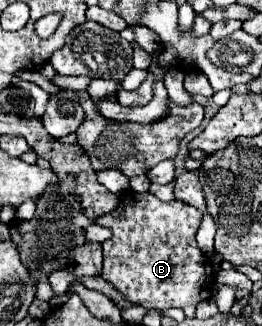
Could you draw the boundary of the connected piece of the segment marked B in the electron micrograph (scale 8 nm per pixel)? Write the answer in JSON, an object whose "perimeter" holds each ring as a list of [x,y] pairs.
{"perimeter":[[[125,190],[121,194],[121,204],[95,220],[95,224],[101,224],[113,232],[113,236],[107,242],[103,242],[103,268],[101,278],[107,280],[119,294],[125,296],[125,300],[155,308],[155,310],[169,310],[169,308],[181,308],[181,310],[195,310],[195,306],[201,300],[207,300],[213,296],[213,266],[211,260],[197,248],[195,234],[201,224],[201,212],[181,200],[161,202],[151,192],[137,194],[133,190]]]}

